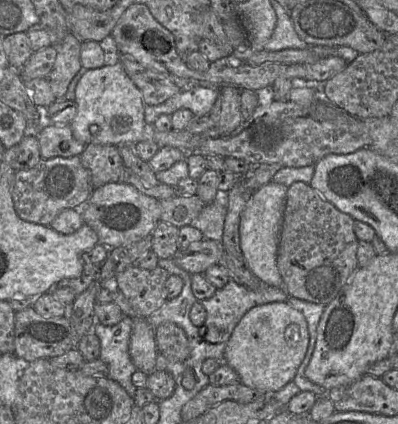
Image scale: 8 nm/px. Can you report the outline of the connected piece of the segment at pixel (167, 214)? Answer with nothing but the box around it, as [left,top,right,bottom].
[160,194,205,228]

